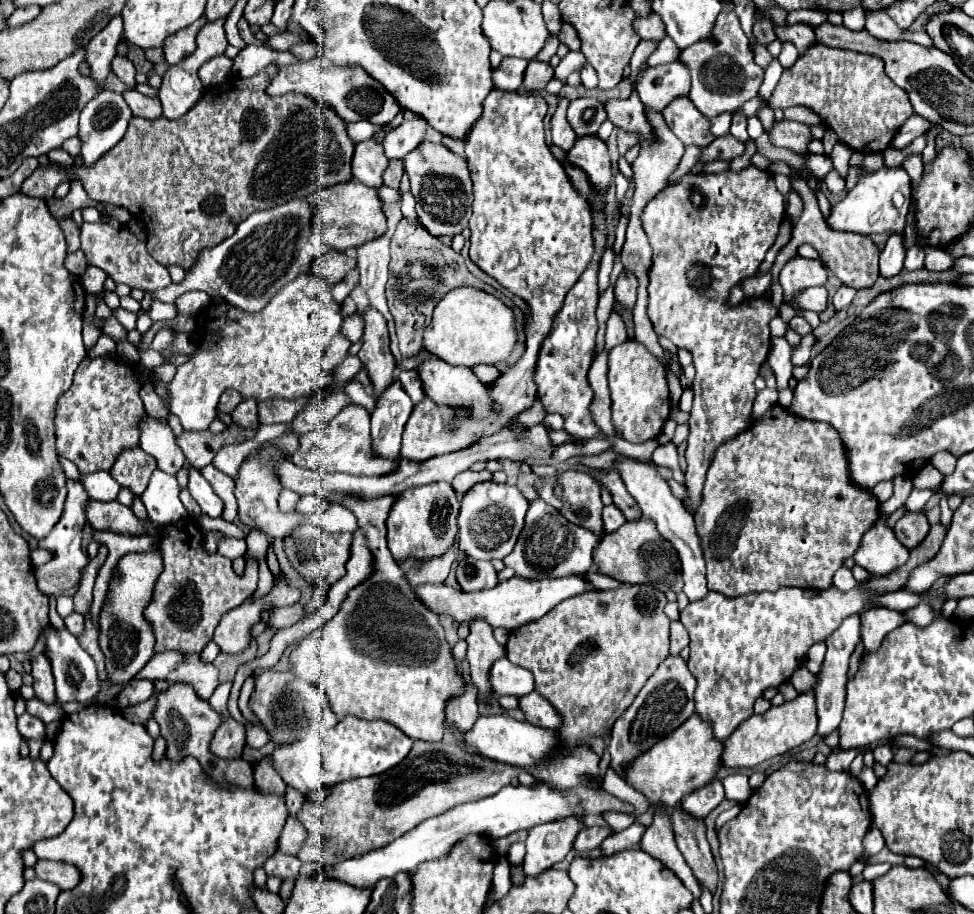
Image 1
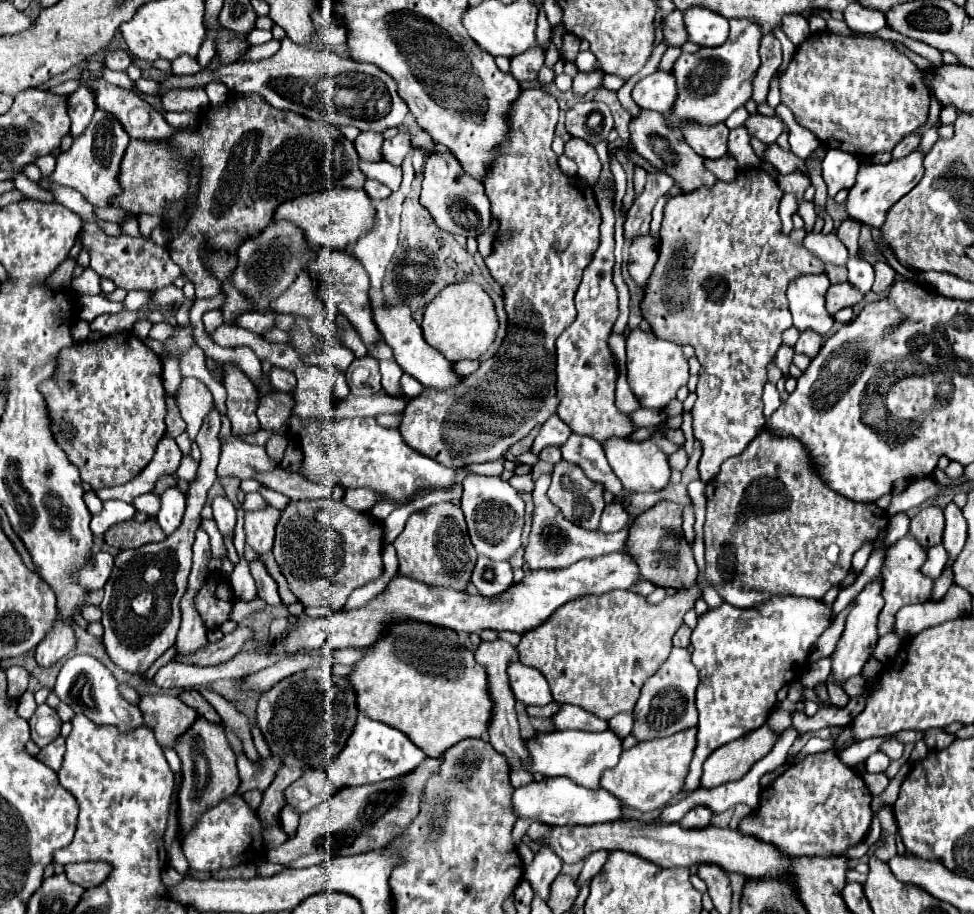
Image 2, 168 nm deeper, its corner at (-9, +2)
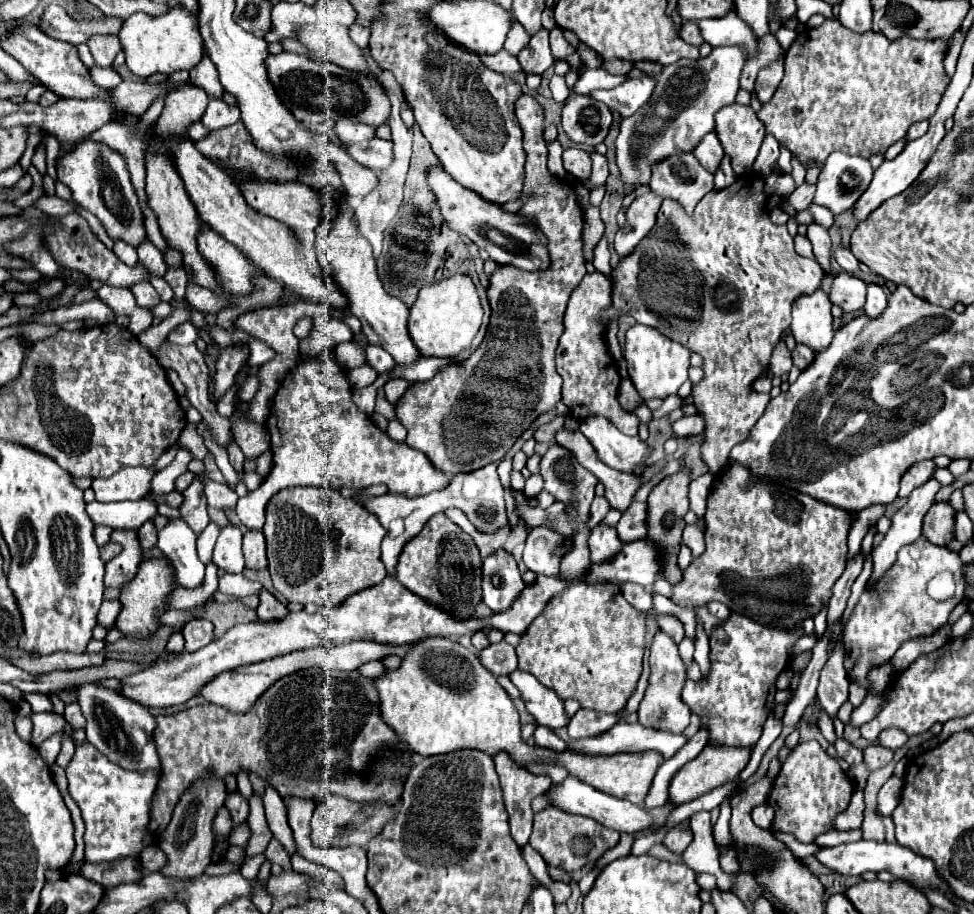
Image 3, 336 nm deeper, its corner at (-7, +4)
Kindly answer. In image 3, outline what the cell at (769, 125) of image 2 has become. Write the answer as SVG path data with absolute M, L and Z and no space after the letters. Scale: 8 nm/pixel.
M730 104L714 114L714 122L716 136L730 156L734 172L738 176L750 172L766 134L764 124L756 120L756 112L750 106Z

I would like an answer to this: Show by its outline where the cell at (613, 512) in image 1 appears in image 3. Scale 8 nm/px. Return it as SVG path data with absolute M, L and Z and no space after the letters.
M598 524L592 530L588 546L590 546L590 554L592 554L594 564L610 562L622 550L622 542L618 540L616 530L610 526L602 526L602 524Z

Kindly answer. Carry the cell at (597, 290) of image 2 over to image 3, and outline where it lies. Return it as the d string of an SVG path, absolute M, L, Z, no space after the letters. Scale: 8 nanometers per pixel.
M602 272L586 274L582 278L582 282L578 284L578 288L570 296L568 308L564 312L564 334L562 334L558 350L556 350L556 366L558 366L558 372L560 372L562 380L564 380L562 402L568 406L568 412L572 416L578 416L578 418L586 418L586 416L592 416L592 414L606 416L618 426L620 432L624 432L628 436L636 436L640 422L638 422L638 418L634 414L622 410L618 400L616 400L618 386L620 386L620 374L618 374L618 368L614 364L614 360L608 354L608 346L606 346L606 340L602 336L602 322L598 320L600 314L604 310L608 310L608 308L610 308L610 280Z

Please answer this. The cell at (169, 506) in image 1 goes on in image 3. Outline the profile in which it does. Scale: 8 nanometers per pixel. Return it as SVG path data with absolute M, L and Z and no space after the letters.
M170 518L170 524L158 532L158 548L174 566L174 578L182 588L198 588L204 582L204 564L198 560L196 554L196 534L184 520Z

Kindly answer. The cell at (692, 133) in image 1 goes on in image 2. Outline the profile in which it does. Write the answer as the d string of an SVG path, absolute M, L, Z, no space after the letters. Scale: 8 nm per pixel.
M682 122L680 130L686 138L686 142L694 148L696 154L704 158L720 158L728 152L728 134L730 128L726 124L714 124L714 126L704 126L698 122Z

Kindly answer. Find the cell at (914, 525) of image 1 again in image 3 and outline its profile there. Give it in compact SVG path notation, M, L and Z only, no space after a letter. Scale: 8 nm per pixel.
M936 502L924 516L922 536L928 538L932 544L946 546L954 540L954 514L956 510L948 502Z

